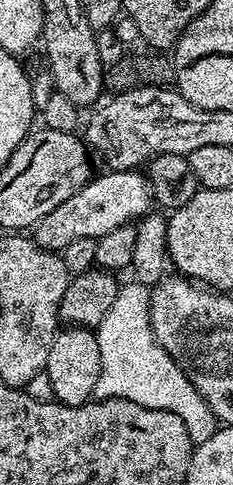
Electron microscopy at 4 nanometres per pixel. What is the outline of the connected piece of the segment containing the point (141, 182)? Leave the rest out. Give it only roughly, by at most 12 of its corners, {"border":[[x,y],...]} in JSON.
{"border":[[139,170],[96,175],[35,223],[62,250],[153,208]]}

